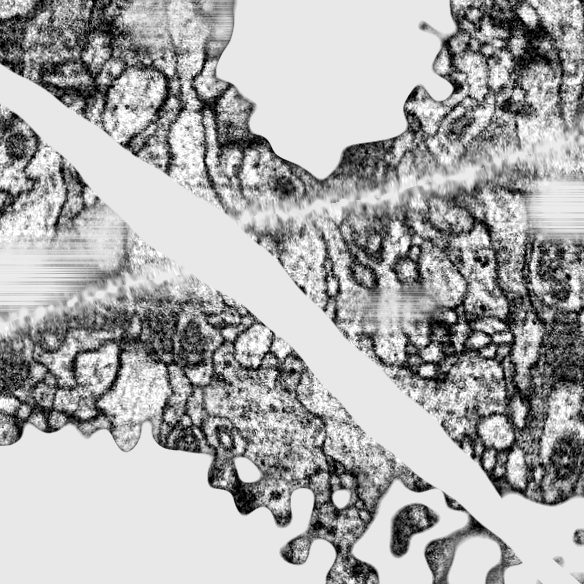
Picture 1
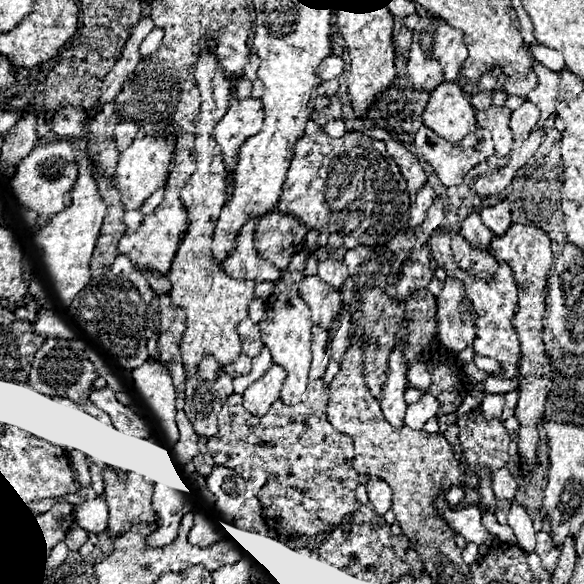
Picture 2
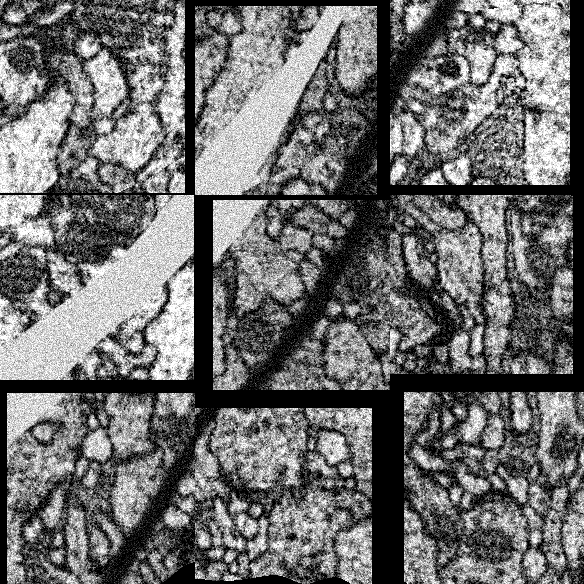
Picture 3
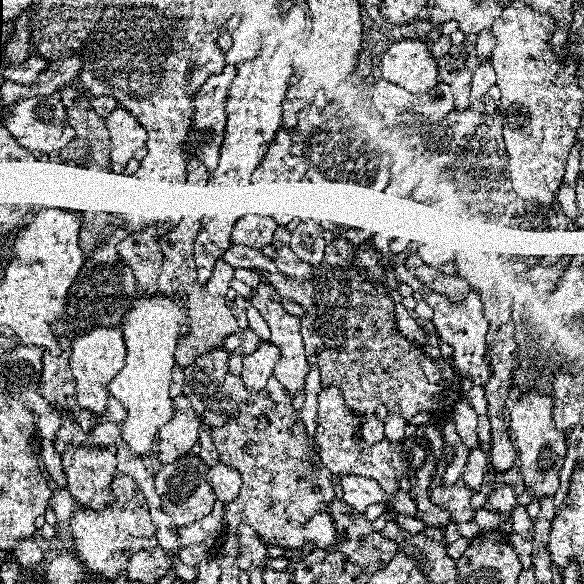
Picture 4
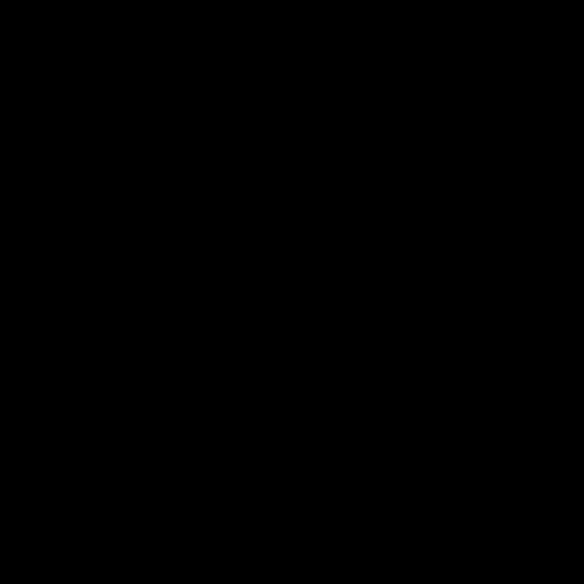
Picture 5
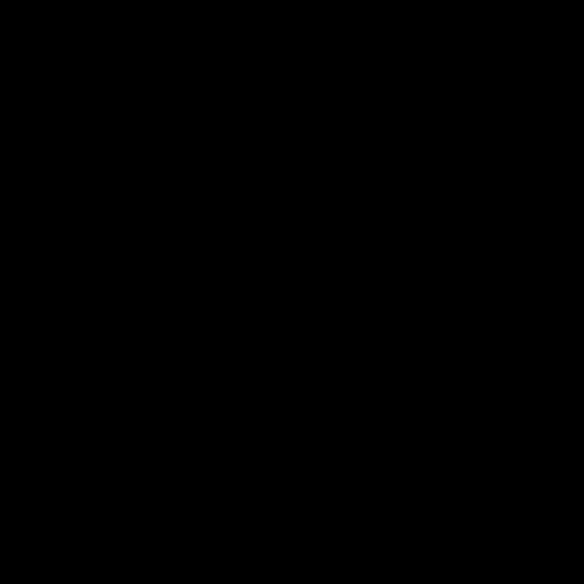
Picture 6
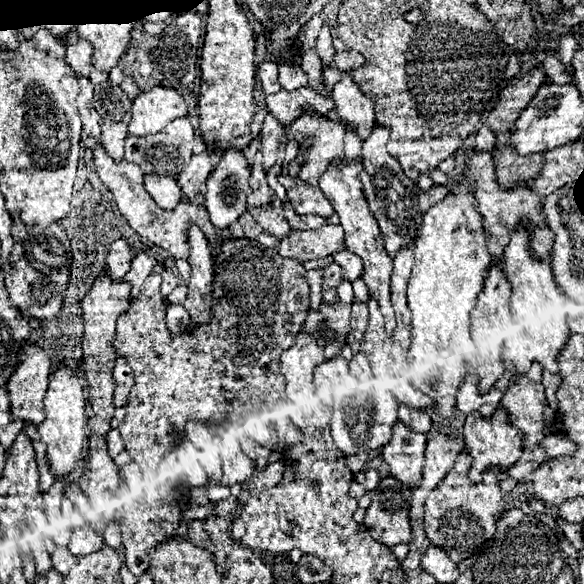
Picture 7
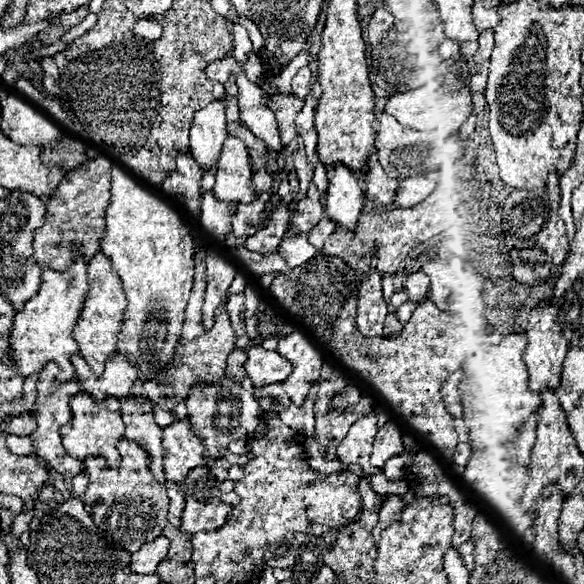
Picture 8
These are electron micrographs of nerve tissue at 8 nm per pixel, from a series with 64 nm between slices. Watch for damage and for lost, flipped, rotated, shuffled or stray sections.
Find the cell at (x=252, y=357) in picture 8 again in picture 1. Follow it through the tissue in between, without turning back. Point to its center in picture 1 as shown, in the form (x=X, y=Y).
(x=253, y=345)

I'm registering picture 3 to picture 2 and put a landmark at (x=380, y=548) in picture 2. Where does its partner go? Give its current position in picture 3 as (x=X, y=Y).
(x=331, y=501)

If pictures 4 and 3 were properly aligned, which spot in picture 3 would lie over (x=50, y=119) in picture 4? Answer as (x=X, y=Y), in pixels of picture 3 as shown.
(x=27, y=65)

